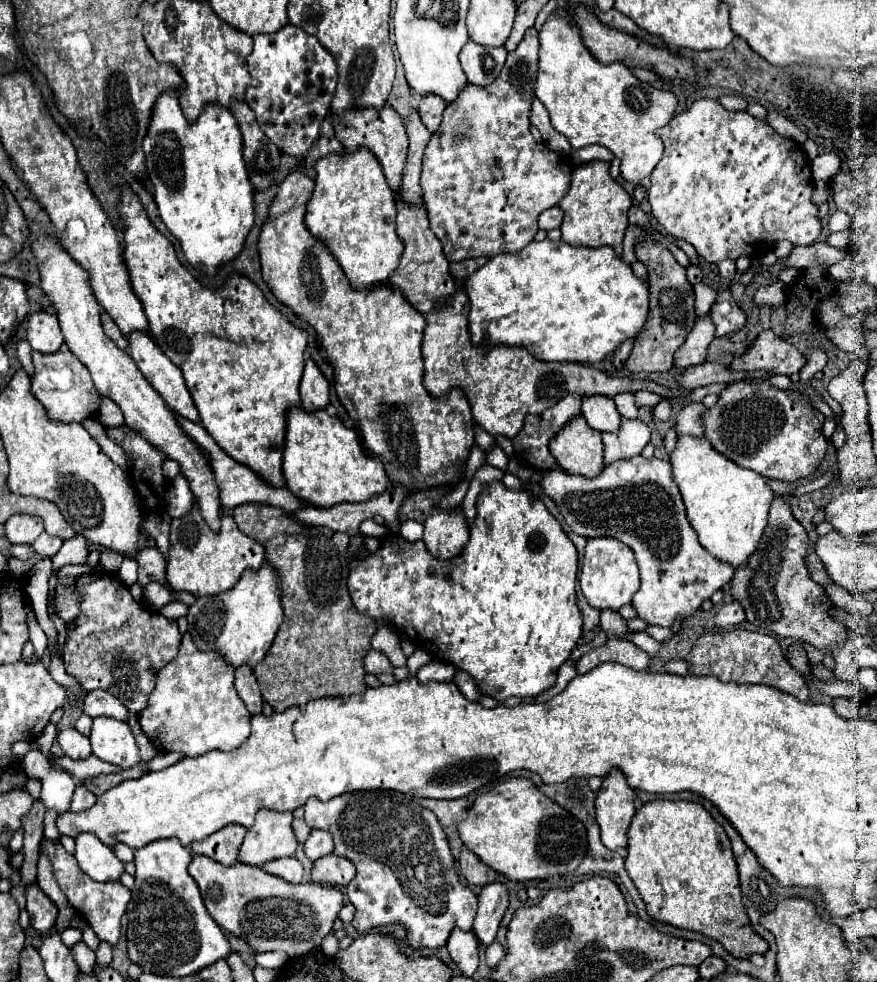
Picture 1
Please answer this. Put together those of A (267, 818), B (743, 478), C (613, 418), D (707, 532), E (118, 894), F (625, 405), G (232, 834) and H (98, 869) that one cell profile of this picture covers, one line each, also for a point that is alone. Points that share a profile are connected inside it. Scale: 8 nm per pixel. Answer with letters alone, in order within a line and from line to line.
A
B D
C
E
F
G
H

